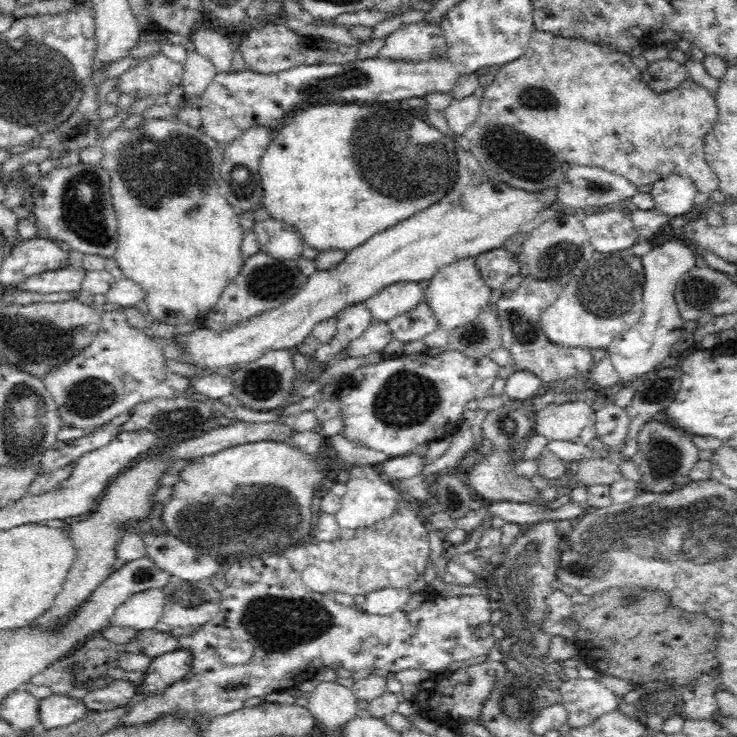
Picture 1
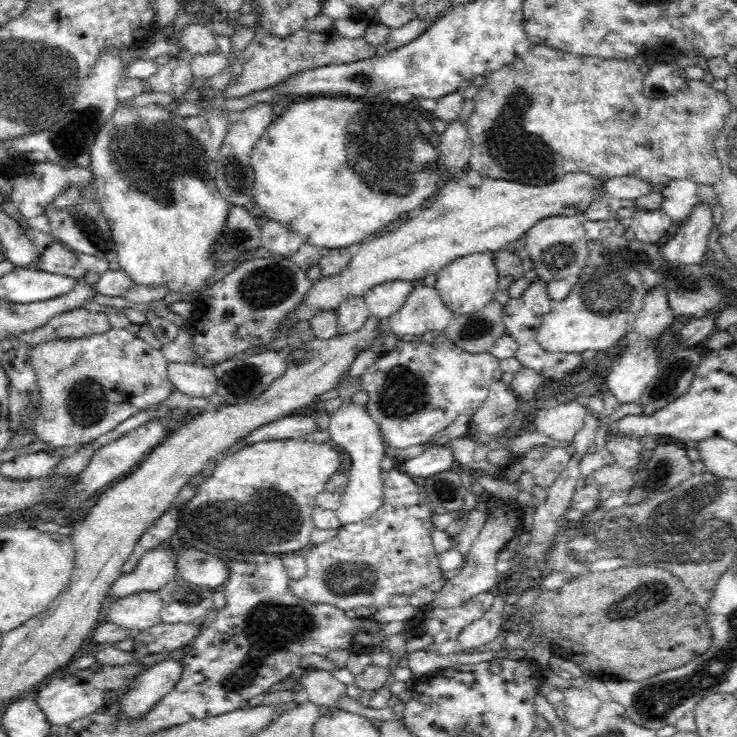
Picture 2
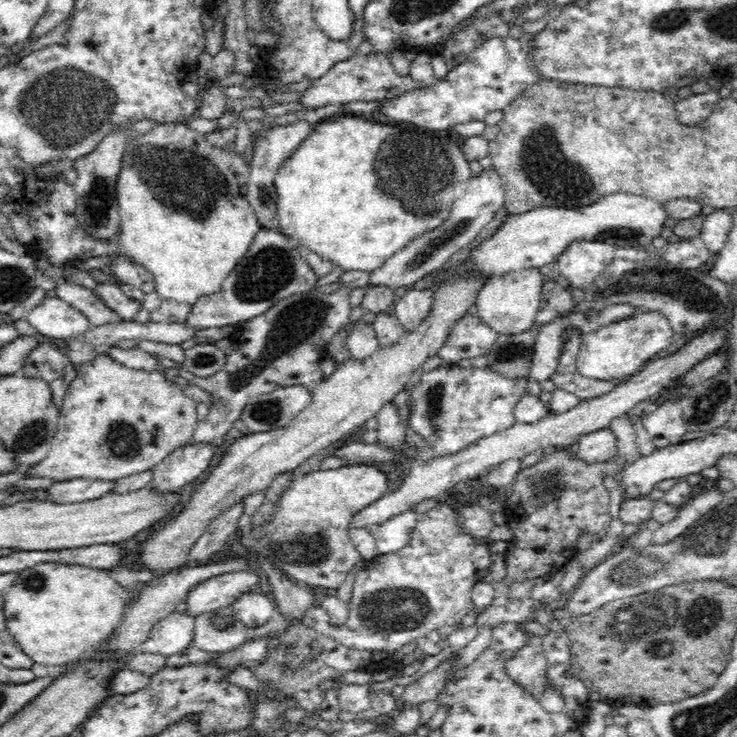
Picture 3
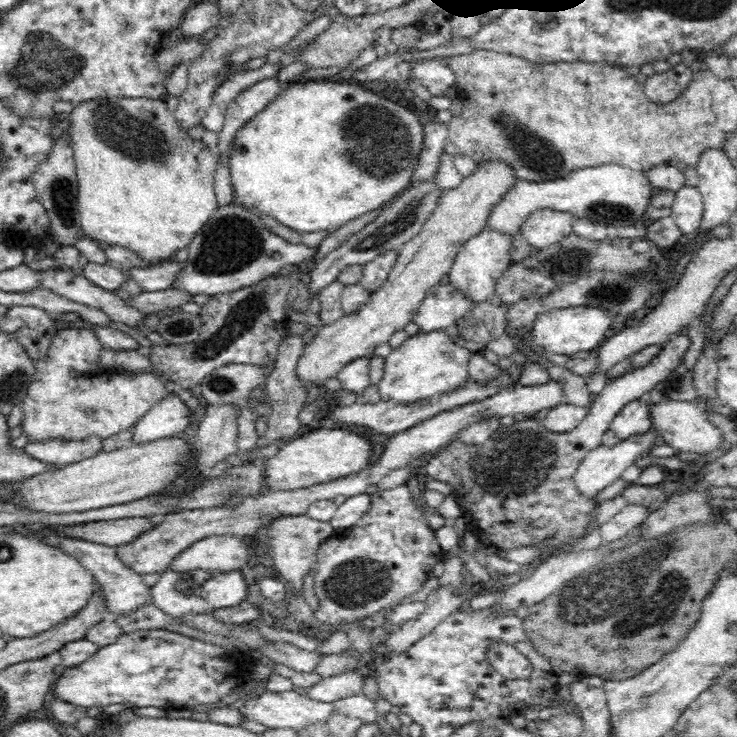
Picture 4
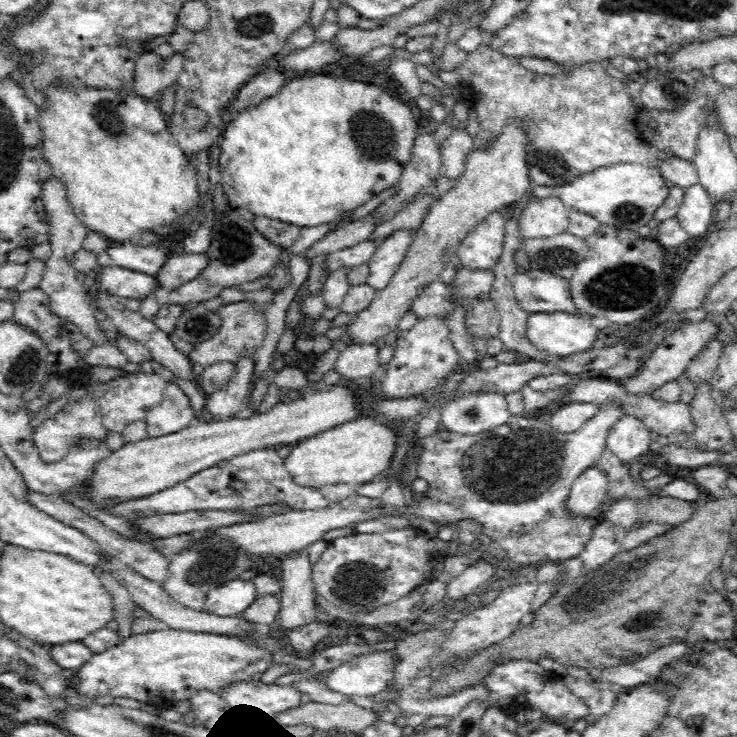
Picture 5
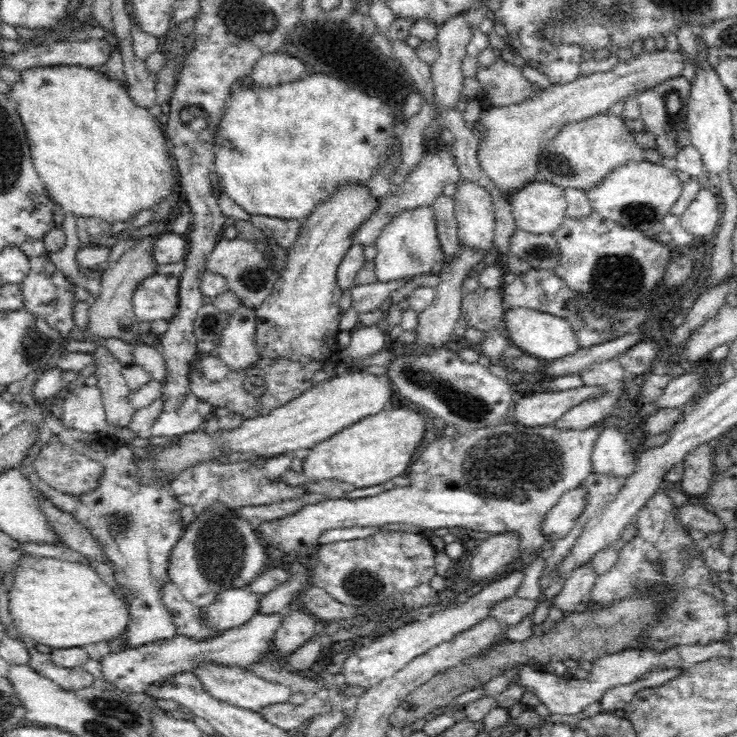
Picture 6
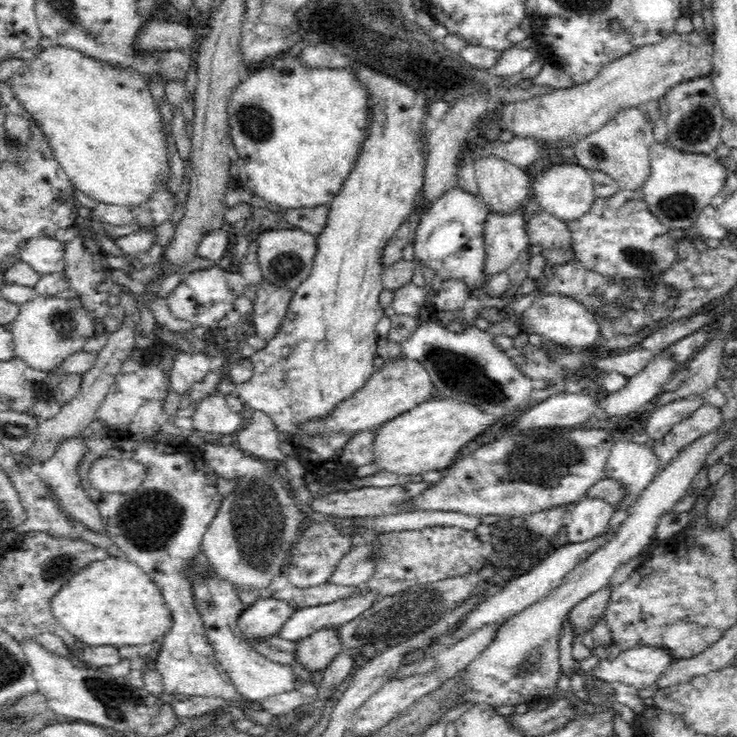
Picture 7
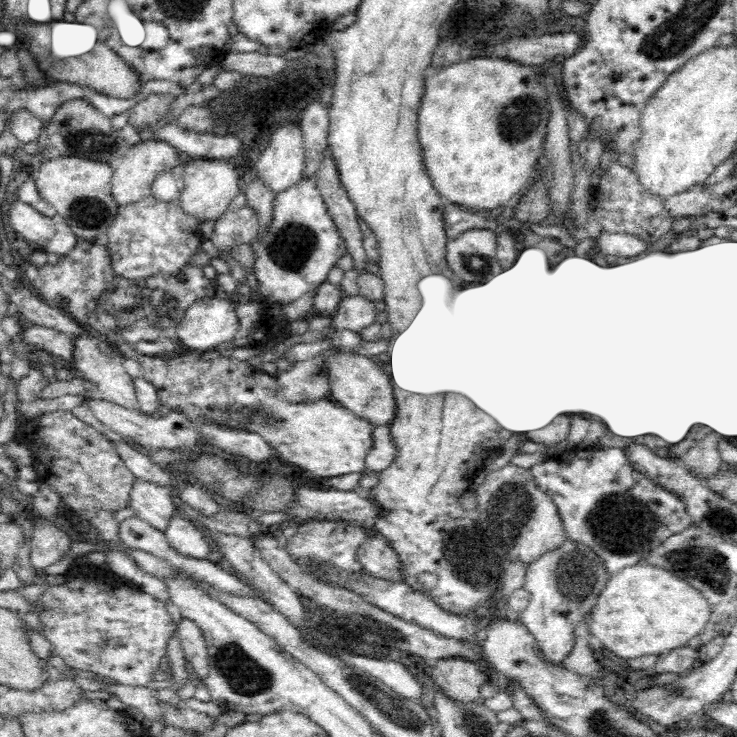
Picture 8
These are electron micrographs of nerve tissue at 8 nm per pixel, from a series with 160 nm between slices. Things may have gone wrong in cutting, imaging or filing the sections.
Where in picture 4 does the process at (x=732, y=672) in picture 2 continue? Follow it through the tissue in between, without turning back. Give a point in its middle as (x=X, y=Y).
(x=644, y=708)

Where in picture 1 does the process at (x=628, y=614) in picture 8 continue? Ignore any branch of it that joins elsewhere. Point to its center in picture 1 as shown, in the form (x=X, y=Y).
(x=10, y=579)

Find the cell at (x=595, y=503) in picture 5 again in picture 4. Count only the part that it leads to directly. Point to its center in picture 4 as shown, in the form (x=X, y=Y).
(x=601, y=467)

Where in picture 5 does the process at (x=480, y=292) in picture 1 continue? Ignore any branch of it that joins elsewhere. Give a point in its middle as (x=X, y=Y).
(x=481, y=250)

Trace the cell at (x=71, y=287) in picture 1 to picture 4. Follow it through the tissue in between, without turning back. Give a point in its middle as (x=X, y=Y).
(x=22, y=279)

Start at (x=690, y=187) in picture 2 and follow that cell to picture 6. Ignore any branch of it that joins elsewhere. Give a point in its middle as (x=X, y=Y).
(x=701, y=218)

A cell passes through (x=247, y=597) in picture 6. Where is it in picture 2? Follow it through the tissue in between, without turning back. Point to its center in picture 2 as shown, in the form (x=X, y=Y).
(x=201, y=568)

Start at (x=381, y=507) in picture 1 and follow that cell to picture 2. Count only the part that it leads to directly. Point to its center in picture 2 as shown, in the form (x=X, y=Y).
(x=352, y=428)

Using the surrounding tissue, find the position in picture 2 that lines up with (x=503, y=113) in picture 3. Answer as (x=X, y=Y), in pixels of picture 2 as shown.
(x=470, y=86)

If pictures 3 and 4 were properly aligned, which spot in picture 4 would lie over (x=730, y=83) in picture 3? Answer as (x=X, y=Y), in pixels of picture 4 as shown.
(x=697, y=58)

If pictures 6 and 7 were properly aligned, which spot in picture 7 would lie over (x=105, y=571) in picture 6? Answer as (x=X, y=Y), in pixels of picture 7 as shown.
(x=139, y=566)

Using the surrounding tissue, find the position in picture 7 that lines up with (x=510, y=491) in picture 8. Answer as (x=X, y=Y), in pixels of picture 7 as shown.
(x=260, y=486)

